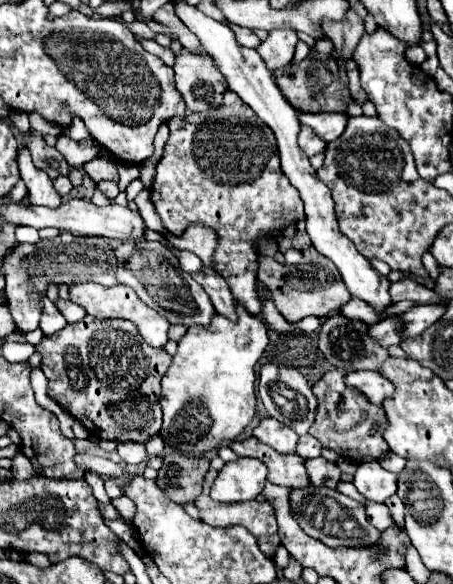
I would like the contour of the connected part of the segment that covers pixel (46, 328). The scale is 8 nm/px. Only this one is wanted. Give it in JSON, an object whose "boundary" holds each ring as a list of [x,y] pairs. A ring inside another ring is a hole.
{"boundary":[[[43,298],[43,316],[41,316],[41,330],[45,336],[51,336],[59,332],[65,326],[65,318],[61,312],[55,308],[55,304],[49,298]]]}

